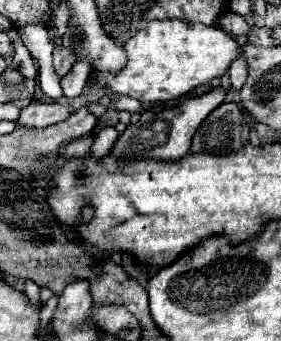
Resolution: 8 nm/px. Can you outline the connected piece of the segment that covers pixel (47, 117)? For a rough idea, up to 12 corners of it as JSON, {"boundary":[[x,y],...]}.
{"boundary":[[30,102],[18,126],[46,128],[74,110],[58,102]]}

